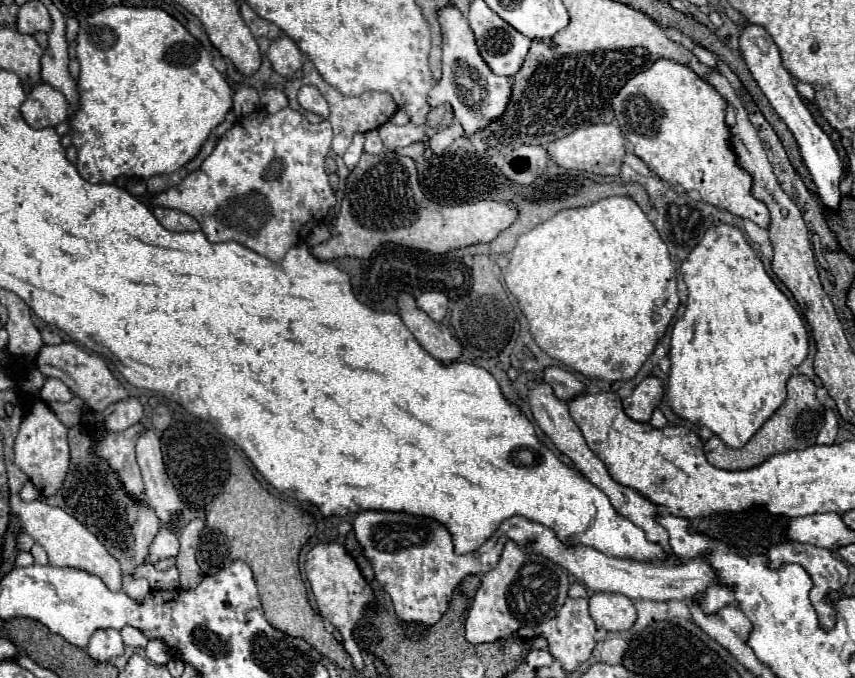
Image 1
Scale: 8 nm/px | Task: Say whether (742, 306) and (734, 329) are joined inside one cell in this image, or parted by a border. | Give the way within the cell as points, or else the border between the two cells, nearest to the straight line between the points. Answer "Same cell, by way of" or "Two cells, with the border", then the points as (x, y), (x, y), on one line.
Same cell, by way of (739, 317)

